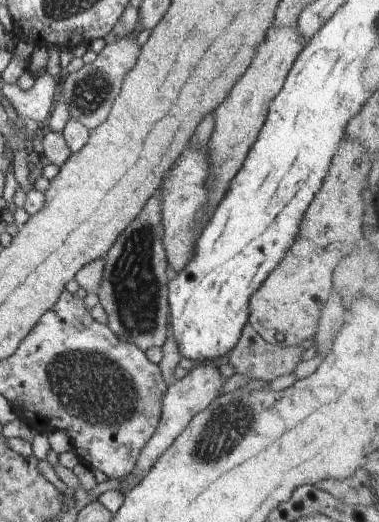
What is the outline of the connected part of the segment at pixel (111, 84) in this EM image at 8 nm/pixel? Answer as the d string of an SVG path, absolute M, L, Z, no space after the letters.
M131 33L124 37L117 35L116 39L105 44L97 54L95 61L85 64L74 74L68 74L61 83L62 92L69 107L69 119L73 118L83 123L90 130L103 123L121 91L125 76L135 67L141 51L142 48L139 47L136 38L133 38Z

